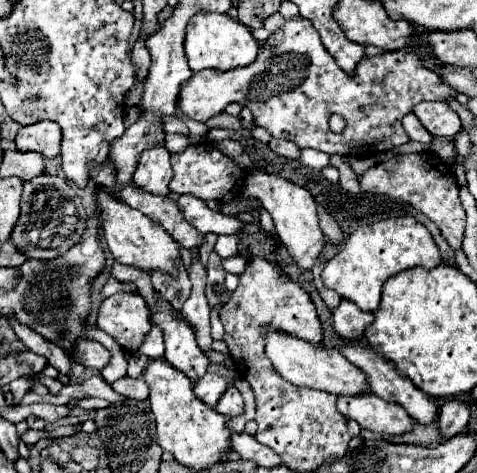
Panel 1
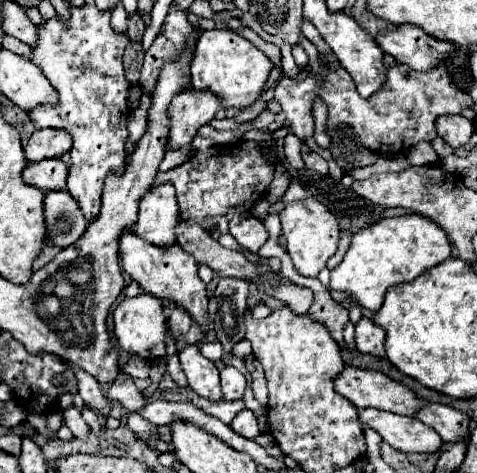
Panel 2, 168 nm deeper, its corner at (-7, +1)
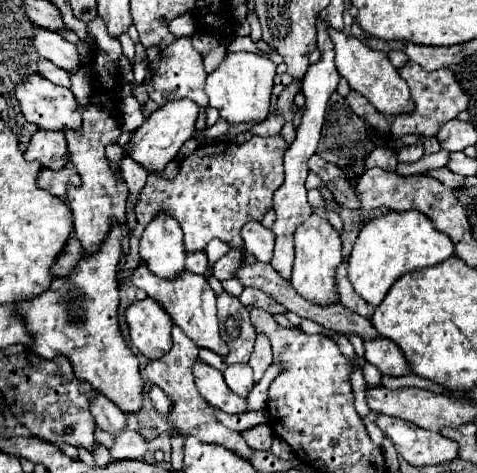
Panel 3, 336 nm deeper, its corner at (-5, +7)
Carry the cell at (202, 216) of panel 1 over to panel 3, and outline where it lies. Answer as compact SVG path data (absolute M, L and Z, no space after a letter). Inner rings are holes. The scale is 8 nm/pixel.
M253 222L245 224L243 228L243 240L245 240L245 250L253 254L259 262L271 262L273 258L273 246L275 246L275 236L269 228Z

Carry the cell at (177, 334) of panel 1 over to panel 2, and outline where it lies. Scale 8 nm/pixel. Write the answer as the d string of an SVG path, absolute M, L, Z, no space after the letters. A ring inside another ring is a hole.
M187 344L179 352L181 368L189 380L189 386L203 398L223 400L219 386L219 370L211 360L207 360L195 344Z

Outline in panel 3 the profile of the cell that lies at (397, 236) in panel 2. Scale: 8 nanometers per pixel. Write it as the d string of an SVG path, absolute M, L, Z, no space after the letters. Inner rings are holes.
M417 210L389 212L385 216L369 220L361 228L349 258L349 280L355 292L365 302L369 302L371 306L379 306L389 288L405 272L413 272L417 268L443 262L451 258L453 252L455 252L453 242L443 232L437 232L433 222L429 222L425 214Z

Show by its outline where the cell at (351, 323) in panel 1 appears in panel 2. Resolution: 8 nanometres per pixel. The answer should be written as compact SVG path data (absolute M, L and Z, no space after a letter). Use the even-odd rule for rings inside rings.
M363 316L355 324L355 344L361 352L373 356L385 356L385 330L371 318Z

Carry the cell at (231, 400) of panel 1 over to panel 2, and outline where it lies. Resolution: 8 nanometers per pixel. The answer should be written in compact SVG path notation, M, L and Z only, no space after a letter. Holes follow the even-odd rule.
M247 408L241 410L241 412L233 418L231 428L233 428L237 434L245 436L245 438L255 438L255 436L261 434L261 430L259 430L259 426L257 426L255 414L253 414L251 410L247 410Z

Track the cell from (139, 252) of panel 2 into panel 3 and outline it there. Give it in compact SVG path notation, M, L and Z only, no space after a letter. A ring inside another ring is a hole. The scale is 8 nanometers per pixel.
M143 264L133 272L131 282L145 290L149 298L157 300L163 310L171 316L171 320L195 342L197 348L207 348L225 358L229 354L227 344L219 336L219 322L217 322L217 310L215 310L215 292L211 290L209 282L203 276L193 276L193 272L183 272L179 280L157 280Z

